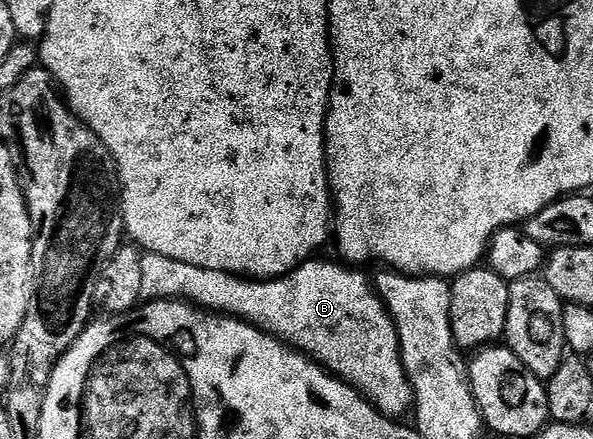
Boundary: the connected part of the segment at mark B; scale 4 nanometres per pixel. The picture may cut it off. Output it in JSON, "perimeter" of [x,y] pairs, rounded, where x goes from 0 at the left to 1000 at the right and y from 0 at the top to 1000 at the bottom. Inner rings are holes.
{"perimeter":[[[246,574],[236,597],[239,683],[310,683],[354,715],[391,720],[413,729],[433,747],[464,765],[491,793],[514,804],[541,829],[551,847],[592,875],[607,900],[617,904],[634,934],[649,948],[678,952],[698,927],[698,891],[675,802],[671,745],[651,704],[651,690],[637,672],[632,649],[616,629],[616,617],[599,615],[582,599],[548,601],[543,588],[514,592],[499,615],[470,638],[417,638],[393,629],[378,615],[344,615],[344,606],[322,606],[319,597],[297,597],[261,574]]]}

